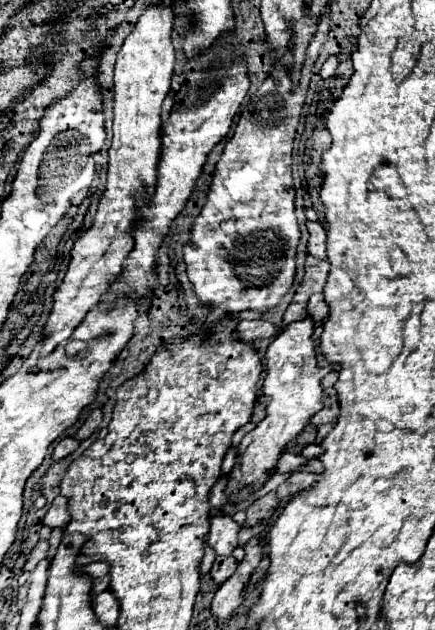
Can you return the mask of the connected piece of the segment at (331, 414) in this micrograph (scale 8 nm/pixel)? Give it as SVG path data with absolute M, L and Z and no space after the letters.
M332 398L332 408L322 408L314 418L312 418L312 424L314 426L320 426L320 424L330 424L338 418L340 414L340 406L338 406L338 400Z

